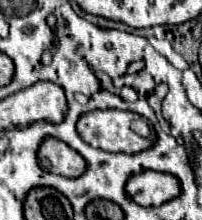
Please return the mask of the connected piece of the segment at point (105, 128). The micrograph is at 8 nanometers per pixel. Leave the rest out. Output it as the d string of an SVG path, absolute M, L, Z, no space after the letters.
M96 109L80 115L78 135L92 147L110 153L138 153L154 143L154 135L142 137L132 131L132 121L142 119L138 113L120 109Z

